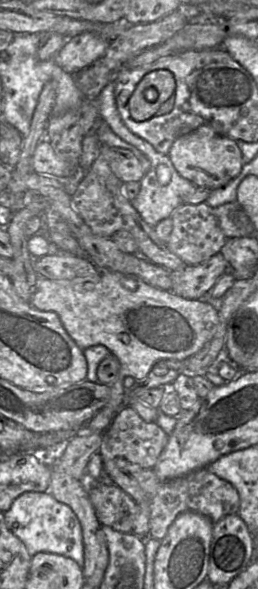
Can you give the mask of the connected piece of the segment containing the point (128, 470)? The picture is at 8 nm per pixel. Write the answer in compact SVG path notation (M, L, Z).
M123 458L105 462L105 473L109 481L120 487L138 505L148 505L150 509L150 537L160 543L169 527L183 512L194 511L206 516L214 524L227 515L237 514L240 500L237 490L227 481L211 473L208 468L192 471L181 477L160 480L152 469L143 469Z

